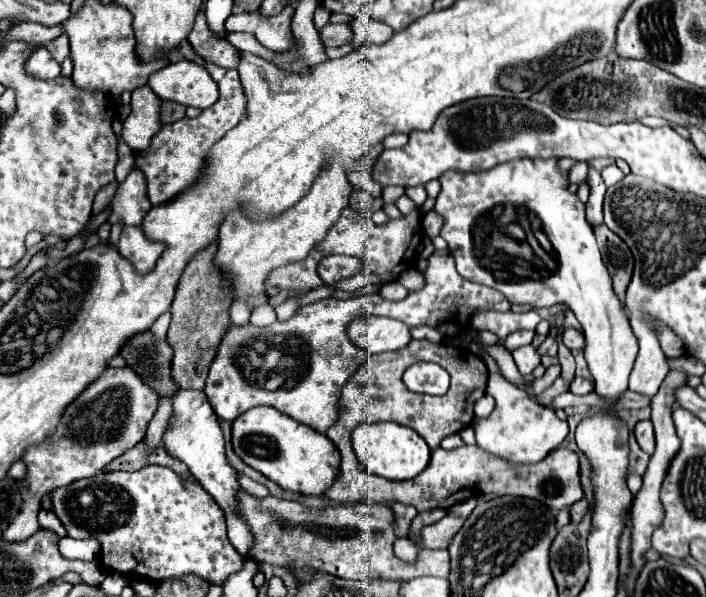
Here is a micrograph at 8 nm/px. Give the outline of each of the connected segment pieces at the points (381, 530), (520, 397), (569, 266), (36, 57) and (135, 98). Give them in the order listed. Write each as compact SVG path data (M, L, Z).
M240 490L240 510L246 518L246 522L252 526L256 544L254 544L254 558L258 562L268 562L272 566L282 566L290 568L304 568L304 570L320 570L328 572L338 578L348 578L348 580L370 580L374 578L390 578L390 580L410 580L416 576L442 576L446 578L450 572L450 556L448 550L420 550L416 564L408 566L400 562L394 552L392 544L398 540L396 530L394 530L394 514L388 506L384 504L352 504L352 506L336 506L336 508L324 508L324 510L312 510L306 508L298 502L290 500L278 500L274 496L266 498L254 498Z
M490 374L486 392L494 396L496 408L488 418L476 418L472 428L476 432L476 446L488 454L500 456L514 464L534 464L544 460L568 436L568 422L560 420L552 408L532 400L524 390L512 386L500 374Z
M530 158L510 160L510 162L504 162L504 164L498 164L498 168L484 170L484 172L466 172L466 174L462 174L462 172L446 172L444 176L440 176L440 182L442 182L442 190L440 190L438 198L436 198L434 212L444 220L440 236L448 242L448 248L450 248L450 252L454 256L458 274L462 278L474 282L474 284L482 284L482 286L488 286L492 290L498 290L500 294L504 294L508 298L510 304L530 304L536 310L538 308L550 308L550 306L556 306L556 304L566 304L576 314L578 322L582 324L584 336L586 336L584 358L586 358L588 370L590 370L590 374L594 378L594 392L600 398L604 398L608 404L614 404L628 390L628 376L632 372L634 358L638 354L638 344L636 344L636 338L634 338L632 328L628 324L628 316L624 314L624 306L622 306L622 302L618 300L618 296L612 290L612 280L610 280L610 274L608 274L608 270L606 270L606 266L602 262L596 238L592 234L592 226L586 222L586 216L584 216L584 204L578 200L576 194L568 192L568 174L558 170L558 160L542 160L542 158L536 158L536 160L530 160Z
M42 46L26 60L26 72L36 80L52 80L60 74L60 64Z
M148 86L132 92L132 112L124 120L122 136L134 152L148 148L152 136L162 128L160 102L162 100Z

